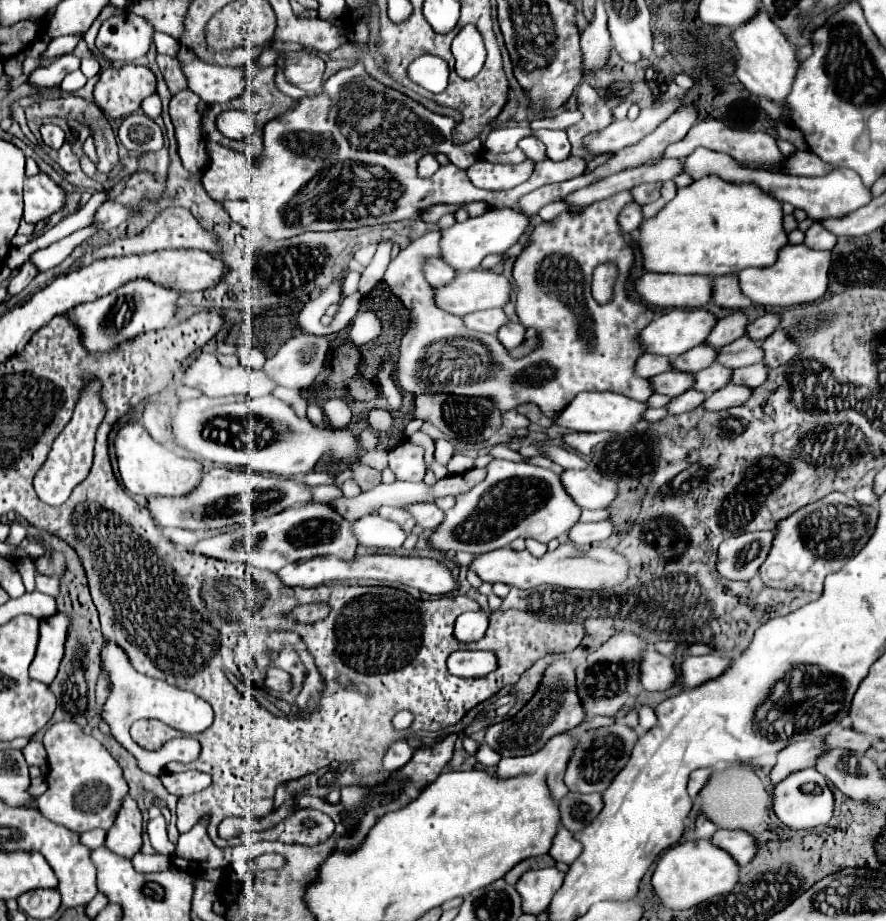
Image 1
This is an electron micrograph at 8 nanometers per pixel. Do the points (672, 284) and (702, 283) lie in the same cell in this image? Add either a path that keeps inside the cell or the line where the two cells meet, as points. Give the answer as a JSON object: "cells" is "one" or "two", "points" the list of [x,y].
{"cells":"one","points":[[687,290]]}

